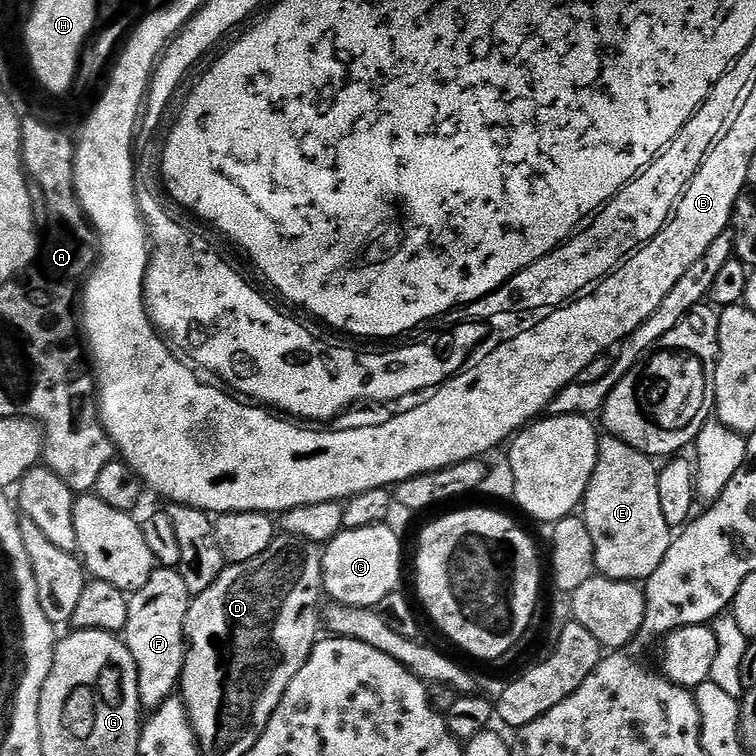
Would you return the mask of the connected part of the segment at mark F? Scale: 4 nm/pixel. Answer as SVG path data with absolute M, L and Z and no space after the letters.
M157 567L150 574L146 586L131 593L128 617L122 637L140 670L140 696L143 707L154 710L177 691L184 669L186 637L184 623L188 617L190 595L182 574L175 567Z

